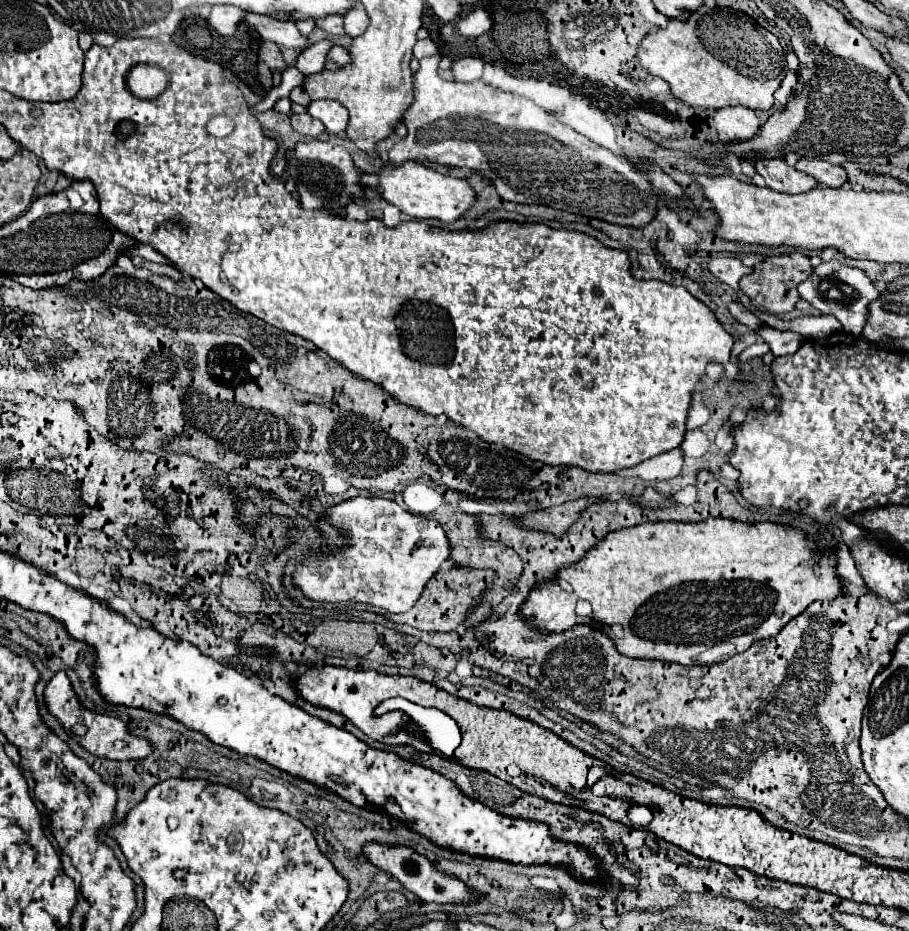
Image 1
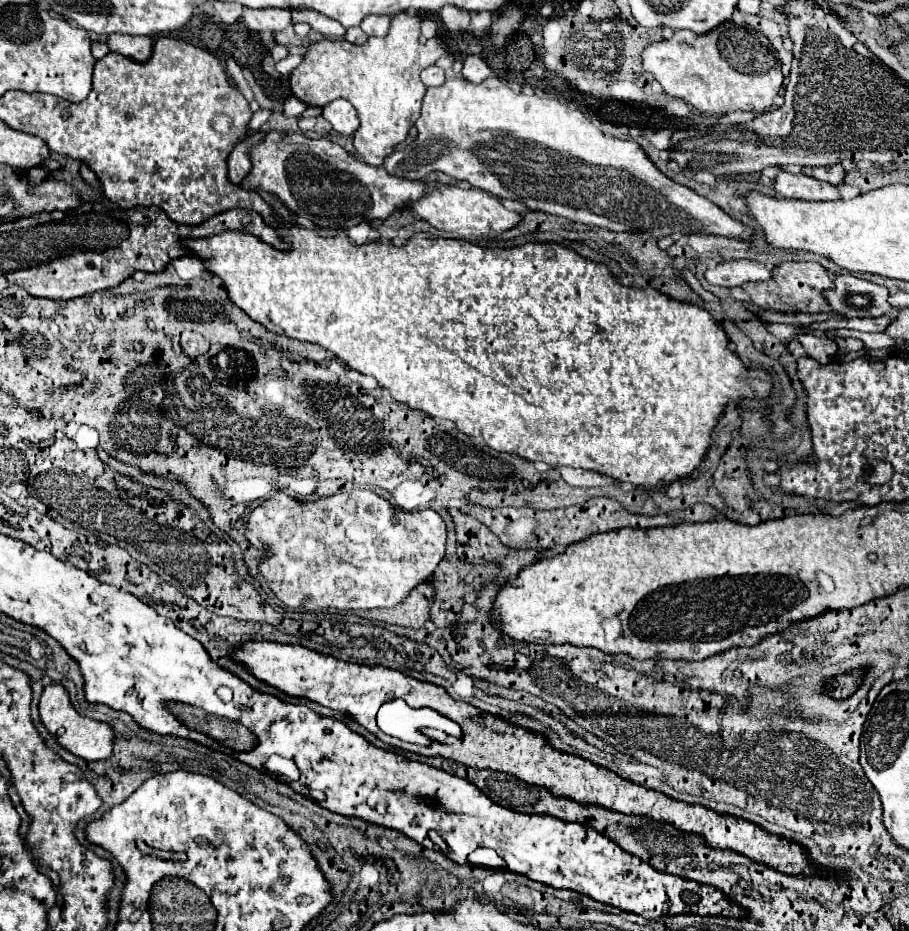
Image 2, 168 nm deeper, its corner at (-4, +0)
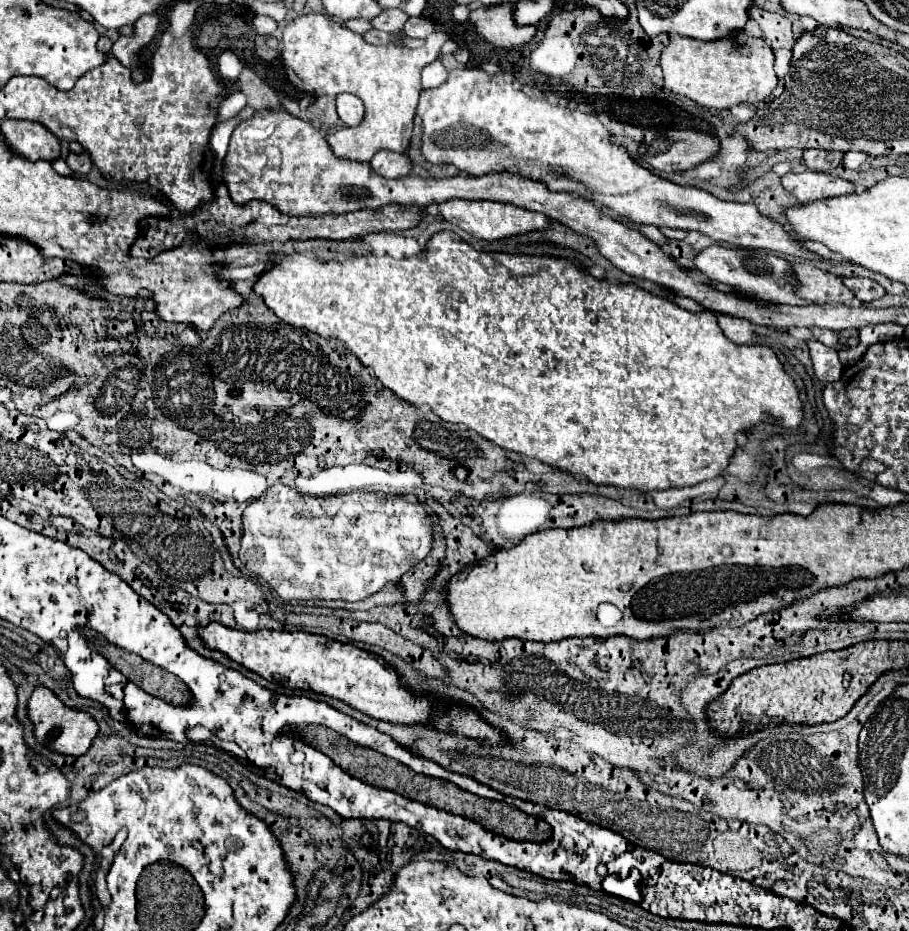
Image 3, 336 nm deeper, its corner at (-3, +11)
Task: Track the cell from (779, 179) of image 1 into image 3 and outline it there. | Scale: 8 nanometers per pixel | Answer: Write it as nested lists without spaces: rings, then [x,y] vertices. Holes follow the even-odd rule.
[[[817,171],[787,173],[781,179],[783,179],[783,187],[791,195],[795,195],[801,203],[853,193],[853,185],[849,181],[835,177],[831,173],[817,173]]]

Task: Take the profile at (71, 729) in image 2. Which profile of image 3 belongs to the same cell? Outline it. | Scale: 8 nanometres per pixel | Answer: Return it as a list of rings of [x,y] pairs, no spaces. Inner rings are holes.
[[[43,685],[35,687],[35,691],[33,691],[31,699],[29,699],[27,711],[29,711],[29,719],[35,725],[37,741],[47,745],[47,747],[51,747],[53,751],[59,751],[59,753],[65,753],[65,755],[83,755],[83,753],[87,753],[91,743],[93,743],[93,739],[99,733],[99,725],[89,713],[77,711],[77,709],[69,709],[67,705],[63,705],[59,701],[59,697],[51,689],[47,689]]]

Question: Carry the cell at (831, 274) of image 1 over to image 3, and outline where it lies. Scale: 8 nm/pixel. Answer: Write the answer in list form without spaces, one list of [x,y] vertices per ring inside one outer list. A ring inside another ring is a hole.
[[[845,277],[845,279],[843,279],[843,285],[845,285],[847,289],[851,289],[853,295],[855,295],[859,301],[863,301],[863,303],[875,301],[875,299],[879,299],[879,297],[885,295],[885,289],[883,289],[877,281],[865,279],[865,277]]]

